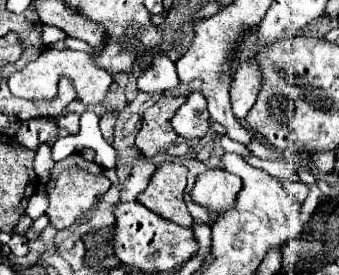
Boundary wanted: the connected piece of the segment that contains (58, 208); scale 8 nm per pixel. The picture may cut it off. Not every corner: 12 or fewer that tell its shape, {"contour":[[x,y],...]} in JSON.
{"contour":[[79,153],[55,163],[47,215],[65,229],[111,181]]}

